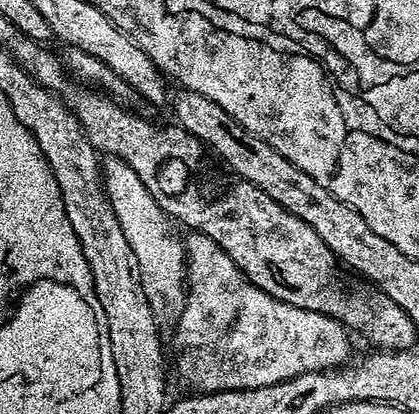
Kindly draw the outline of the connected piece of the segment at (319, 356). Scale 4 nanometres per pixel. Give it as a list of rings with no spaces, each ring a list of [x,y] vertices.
[[[192,232],[183,239],[186,259],[186,293],[176,322],[176,370],[200,392],[253,390],[273,386],[306,372],[334,370],[349,361],[349,331],[331,314],[319,314],[286,304],[260,290],[226,256],[210,236]]]

